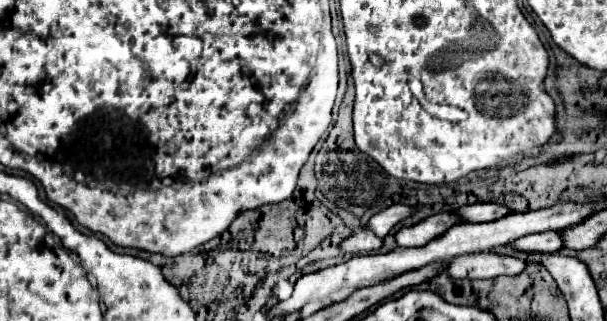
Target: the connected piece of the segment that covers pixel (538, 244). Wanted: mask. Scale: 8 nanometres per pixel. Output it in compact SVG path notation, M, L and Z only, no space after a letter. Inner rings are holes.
M541 232L541 234L531 234L531 236L521 236L519 240L513 240L509 244L517 252L557 252L563 248L563 242L559 238L559 232Z

